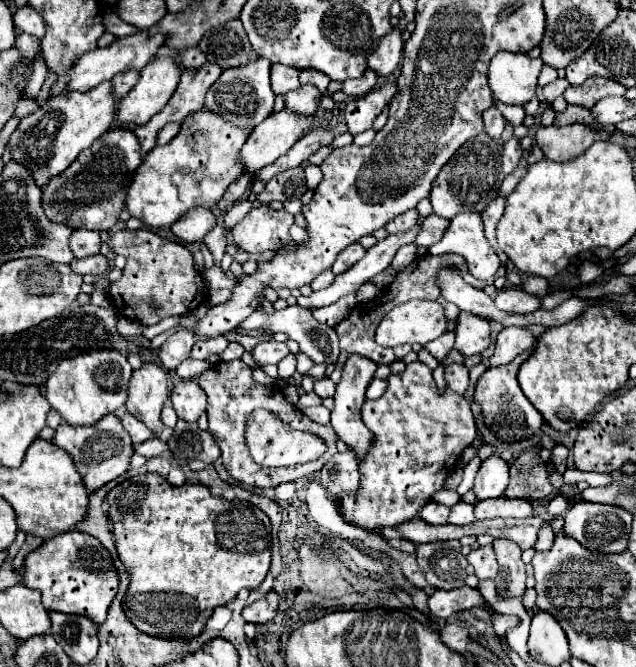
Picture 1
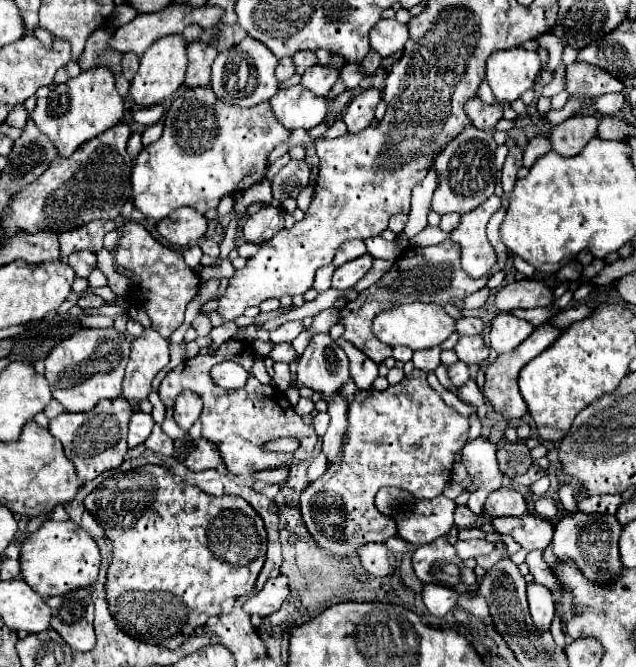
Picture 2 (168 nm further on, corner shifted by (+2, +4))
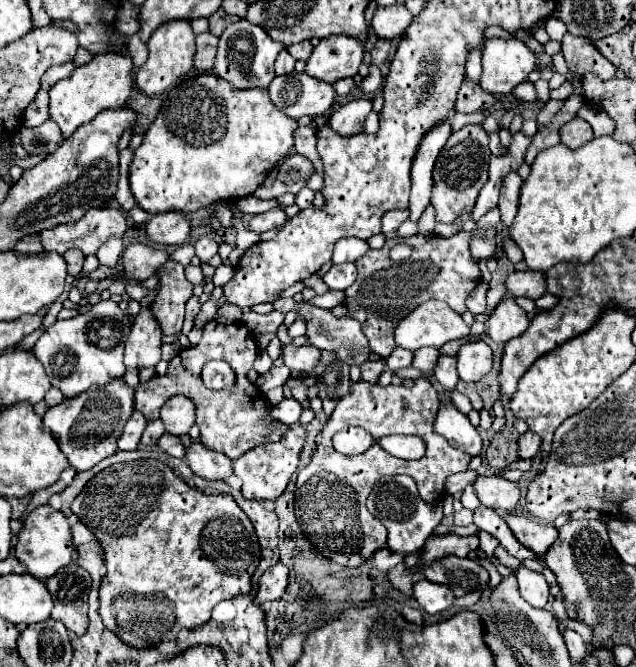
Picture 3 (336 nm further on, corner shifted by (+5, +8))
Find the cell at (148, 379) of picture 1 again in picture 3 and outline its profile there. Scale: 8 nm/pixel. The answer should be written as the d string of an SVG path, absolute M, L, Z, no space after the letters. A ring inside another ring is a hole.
M143 307L137 315L127 347L125 347L125 367L141 369L141 367L155 367L161 361L161 327L151 315L149 307Z

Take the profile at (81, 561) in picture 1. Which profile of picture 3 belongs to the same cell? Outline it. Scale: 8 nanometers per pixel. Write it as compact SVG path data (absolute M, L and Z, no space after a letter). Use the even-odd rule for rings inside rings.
M41 505L33 509L25 519L21 533L17 535L17 545L15 545L15 557L27 567L27 573L41 581L47 581L51 575L57 575L63 567L75 563L73 553L75 545L67 517L61 511L51 509L51 505Z

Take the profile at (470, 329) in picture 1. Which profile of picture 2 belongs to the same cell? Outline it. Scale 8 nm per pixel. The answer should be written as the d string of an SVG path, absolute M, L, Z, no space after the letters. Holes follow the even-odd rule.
M482 335L476 337L462 337L454 347L458 359L466 365L484 365L490 357L490 349L486 349L486 343Z

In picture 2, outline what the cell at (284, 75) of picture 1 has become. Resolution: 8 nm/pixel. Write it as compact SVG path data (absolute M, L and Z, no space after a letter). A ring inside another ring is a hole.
M290 57L280 59L280 63L278 63L278 67L276 67L276 79L278 79L280 83L284 83L284 81L288 81L294 73L296 73L296 69L294 69L294 61L292 61Z

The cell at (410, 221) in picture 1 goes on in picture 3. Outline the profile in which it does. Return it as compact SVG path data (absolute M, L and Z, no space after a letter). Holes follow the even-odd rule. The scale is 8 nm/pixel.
M387 211L383 215L383 233L391 233L395 231L403 221L409 219L409 211Z

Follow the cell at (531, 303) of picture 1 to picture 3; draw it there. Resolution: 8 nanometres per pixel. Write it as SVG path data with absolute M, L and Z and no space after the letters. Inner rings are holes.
M513 271L507 281L507 293L517 299L517 297L527 297L537 301L547 293L547 283L545 283L545 273L541 271Z

